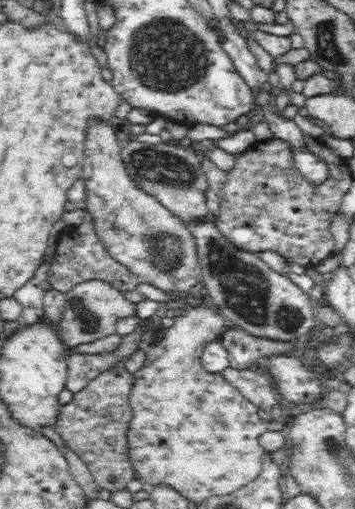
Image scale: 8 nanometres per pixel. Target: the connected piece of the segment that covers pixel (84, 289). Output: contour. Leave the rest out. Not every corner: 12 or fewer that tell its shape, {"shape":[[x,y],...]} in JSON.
{"shape":[[107,281],[73,287],[58,335],[71,349],[116,333],[137,305]]}

